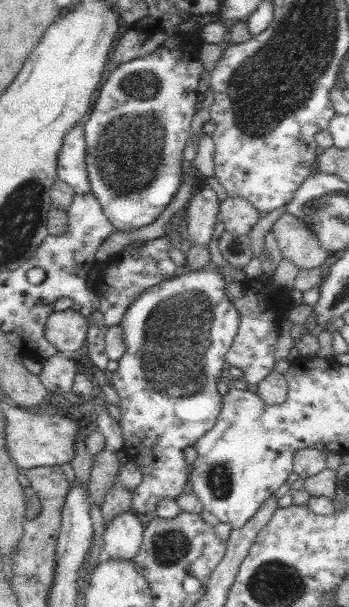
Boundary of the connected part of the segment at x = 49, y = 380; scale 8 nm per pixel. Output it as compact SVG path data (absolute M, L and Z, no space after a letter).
M64 353L54 354L42 364L38 374L41 384L54 393L72 392L76 374L80 371L80 363Z

